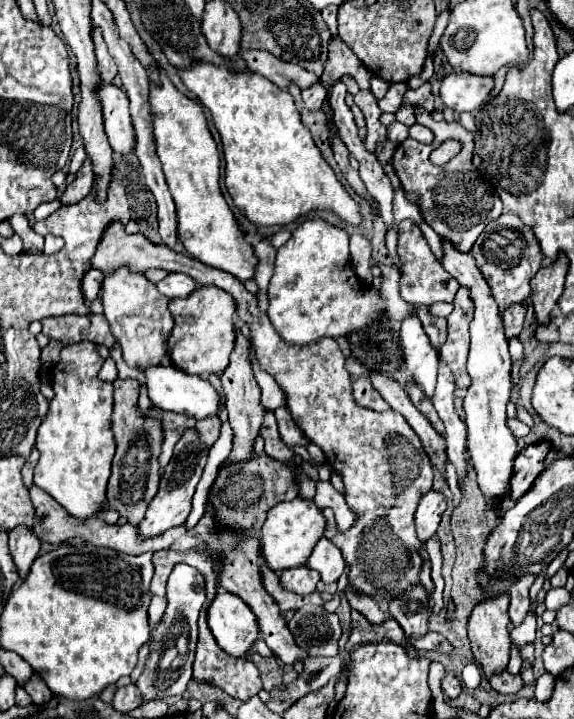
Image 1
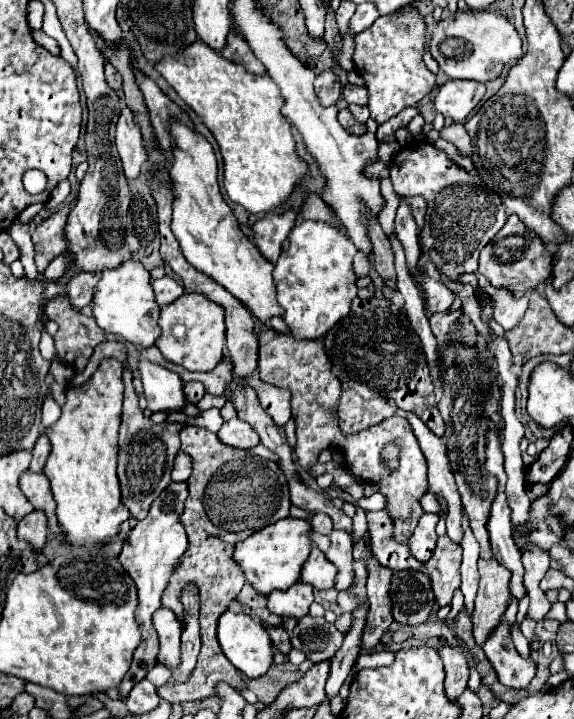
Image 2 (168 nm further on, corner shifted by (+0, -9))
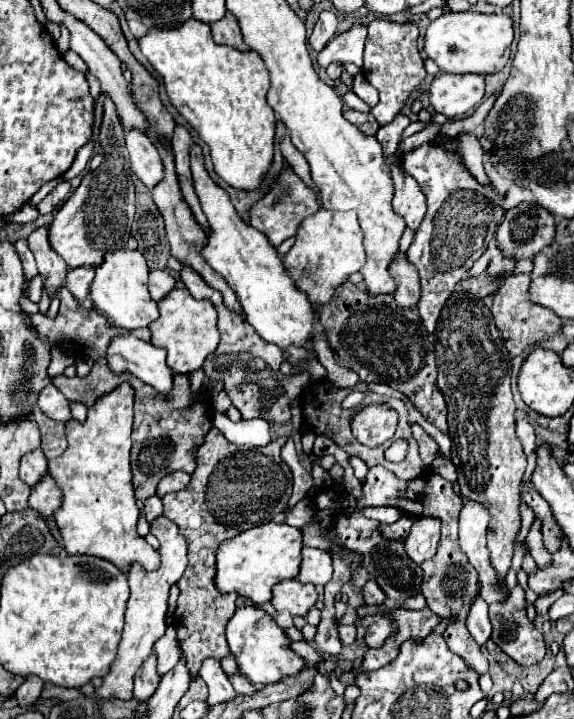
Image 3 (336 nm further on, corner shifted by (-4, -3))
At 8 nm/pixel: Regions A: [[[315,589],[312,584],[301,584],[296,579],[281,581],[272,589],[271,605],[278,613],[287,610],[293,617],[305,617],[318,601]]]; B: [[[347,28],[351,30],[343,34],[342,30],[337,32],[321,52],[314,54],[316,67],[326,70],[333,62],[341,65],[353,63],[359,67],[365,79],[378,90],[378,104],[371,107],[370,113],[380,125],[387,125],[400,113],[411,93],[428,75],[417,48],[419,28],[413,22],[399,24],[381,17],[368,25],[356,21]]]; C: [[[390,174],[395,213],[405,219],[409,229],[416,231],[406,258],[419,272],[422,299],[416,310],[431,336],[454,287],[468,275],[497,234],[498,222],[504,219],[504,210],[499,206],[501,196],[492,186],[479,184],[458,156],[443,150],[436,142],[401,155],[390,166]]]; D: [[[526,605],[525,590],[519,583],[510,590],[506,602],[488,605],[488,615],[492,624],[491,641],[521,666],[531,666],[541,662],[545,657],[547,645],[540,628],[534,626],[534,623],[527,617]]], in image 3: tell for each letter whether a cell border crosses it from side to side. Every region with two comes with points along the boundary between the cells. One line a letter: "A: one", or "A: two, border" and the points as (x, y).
A: one
B: two, border (368, 25), (363, 43), (363, 66), (361, 71)
C: two, border (401, 158), (402, 167), (417, 182), (425, 199), (424, 214), (416, 231)
D: one

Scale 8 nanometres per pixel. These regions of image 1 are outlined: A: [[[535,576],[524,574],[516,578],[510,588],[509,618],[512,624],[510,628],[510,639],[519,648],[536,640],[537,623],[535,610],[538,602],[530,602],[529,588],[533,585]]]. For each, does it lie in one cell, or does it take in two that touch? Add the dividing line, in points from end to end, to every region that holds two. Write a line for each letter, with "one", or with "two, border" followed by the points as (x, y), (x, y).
A: two, border (530, 602), (524, 619), (518, 625), (511, 627)

